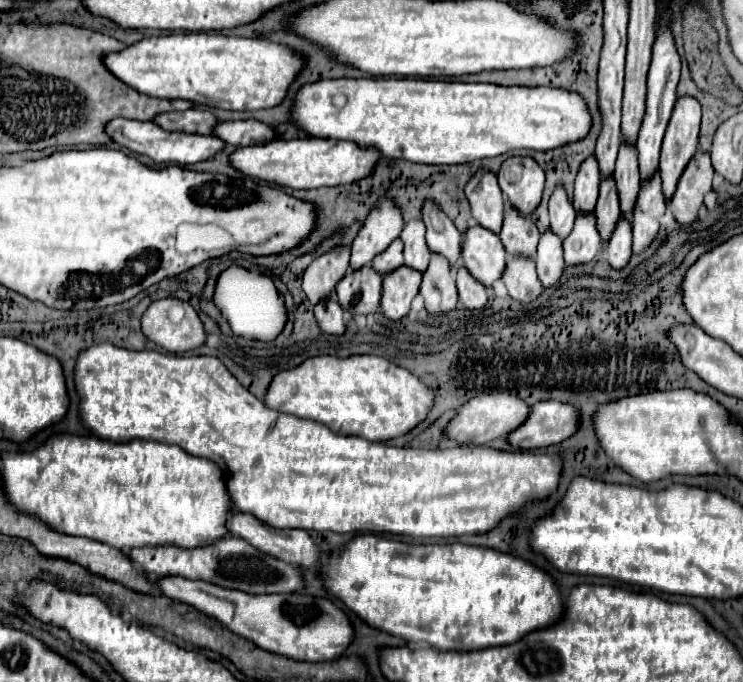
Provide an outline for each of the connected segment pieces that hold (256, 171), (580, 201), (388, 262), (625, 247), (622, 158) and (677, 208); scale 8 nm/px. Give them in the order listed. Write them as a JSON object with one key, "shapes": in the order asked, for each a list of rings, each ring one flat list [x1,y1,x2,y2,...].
{"shapes":[[[297,138,297,140,273,140,263,146,239,148,231,154,231,164,247,176,275,182,293,190,309,190,321,186,353,184,375,170,383,156,375,148,361,150,355,142,339,142,331,138]],[[595,156,587,158,583,162,577,180,575,180,575,196,573,196,573,208,577,214,591,214,595,210,597,194,599,194,599,170,595,170]],[[399,238,393,240,391,246,383,254,379,254,379,258,373,258,373,262,371,262,371,268,375,272,379,272,381,276,397,270,399,266,405,266,405,260,403,260,403,242]],[[619,218,619,226,607,242,607,250,603,250,603,260,611,264,615,270,623,270,631,258,631,226,627,220]],[[621,144,617,168,615,168,615,184,617,184,617,192,619,192,621,214,623,214,623,218,627,218,631,222,635,202,639,196,639,166,637,166,637,148,635,146]],[[697,152,689,162,683,178,679,180,677,192,669,202,669,210,681,226,691,226,699,218,699,208,703,204,703,196,711,192,713,166,709,154]]]}

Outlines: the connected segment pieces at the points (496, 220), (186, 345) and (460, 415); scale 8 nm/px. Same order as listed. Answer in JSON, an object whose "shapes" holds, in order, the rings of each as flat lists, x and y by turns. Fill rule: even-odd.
{"shapes":[[[479,170,475,178,467,184,467,200,471,204,471,214,475,222,495,234,503,226,503,192,499,190,497,176,485,170]],[[175,298,153,302,141,318,141,330,151,342,169,352,187,352,205,344,205,330,197,312,187,302],[171,304,181,304,185,308,185,318,179,324,173,324,167,318]],[[481,394,471,398,457,410,457,416,447,426,447,438,459,444,487,444,495,438,507,438,515,428,519,428,529,418,529,406,519,396,511,394]]]}

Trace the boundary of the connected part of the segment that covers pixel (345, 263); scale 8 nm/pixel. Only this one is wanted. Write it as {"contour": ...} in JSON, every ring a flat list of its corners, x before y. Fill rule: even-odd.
{"contour":[[349,248,327,252,311,262,303,276,303,290,311,304,331,300,337,282,349,270]]}

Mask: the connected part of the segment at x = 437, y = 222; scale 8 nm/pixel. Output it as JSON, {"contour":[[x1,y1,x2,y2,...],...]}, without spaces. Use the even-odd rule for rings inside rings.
{"contour":[[427,206,427,210,423,210,423,222,427,226,427,244,431,252,441,254,447,258,449,266,455,268,461,260,461,232,447,216,443,216,441,210,435,210,435,206]]}

